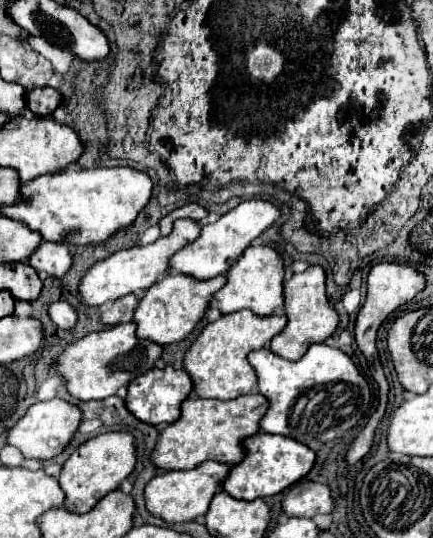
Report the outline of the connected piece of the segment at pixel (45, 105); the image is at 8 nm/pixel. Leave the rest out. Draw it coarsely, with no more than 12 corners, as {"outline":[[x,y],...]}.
{"outline":[[51,87],[27,93],[27,107],[35,115],[51,115],[63,95]]}

